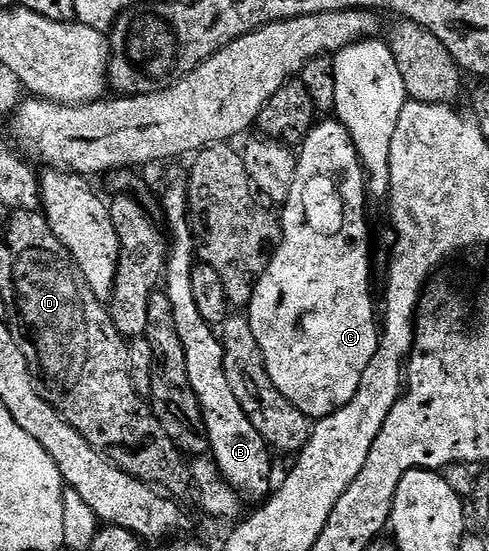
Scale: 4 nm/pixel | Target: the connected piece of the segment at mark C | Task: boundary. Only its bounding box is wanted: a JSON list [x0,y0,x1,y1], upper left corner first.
[246,120,380,420]

